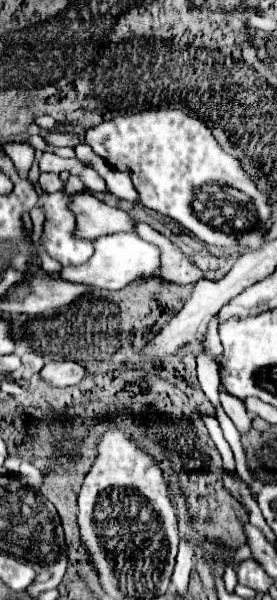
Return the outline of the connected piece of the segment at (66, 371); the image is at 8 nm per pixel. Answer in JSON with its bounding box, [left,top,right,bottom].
[40,362,86,388]

